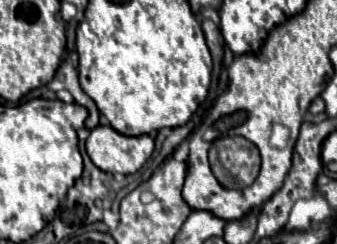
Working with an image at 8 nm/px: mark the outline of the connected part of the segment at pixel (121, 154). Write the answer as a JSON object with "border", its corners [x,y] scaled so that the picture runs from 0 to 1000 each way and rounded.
{"border":[[[285,516],[261,574],[255,623],[303,705],[398,713],[451,631],[457,574],[439,549],[368,557],[326,516]]]}

